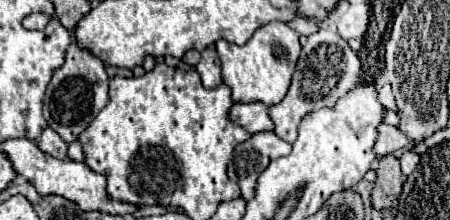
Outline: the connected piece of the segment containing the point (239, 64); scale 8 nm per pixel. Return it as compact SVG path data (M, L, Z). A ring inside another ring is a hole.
M269 23L255 31L255 35L245 45L235 45L229 41L217 41L217 55L223 69L223 83L231 87L233 99L237 103L261 101L265 105L279 103L291 85L291 75L299 59L299 33L287 23Z

